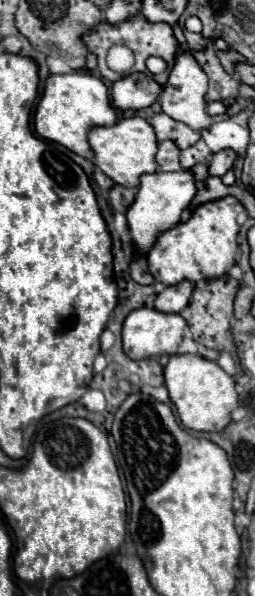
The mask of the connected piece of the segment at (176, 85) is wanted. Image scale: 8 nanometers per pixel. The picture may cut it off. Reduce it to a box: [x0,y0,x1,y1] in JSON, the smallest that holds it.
[160,48,222,132]

